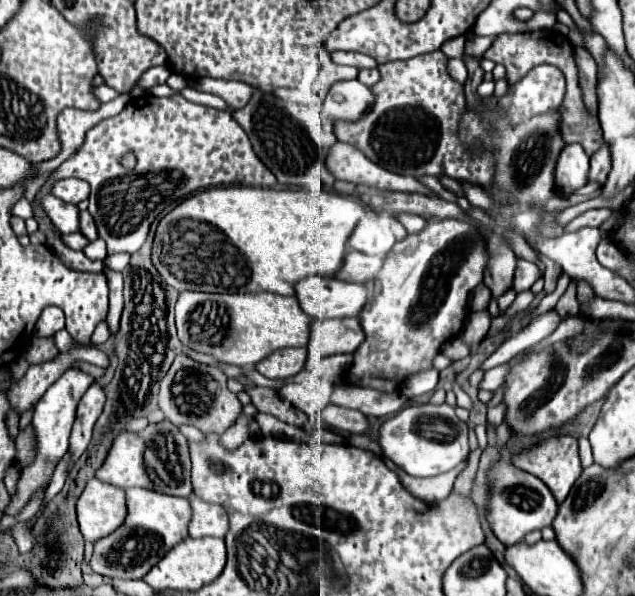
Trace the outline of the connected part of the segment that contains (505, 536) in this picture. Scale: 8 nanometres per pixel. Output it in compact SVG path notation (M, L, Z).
M499 462L489 472L489 478L491 478L493 494L487 504L487 508L489 508L487 520L489 520L495 536L505 546L513 546L513 544L521 542L525 538L525 534L529 534L533 530L547 528L553 524L559 506L555 502L555 496L547 488L547 484L543 484L537 476L523 472L523 470L515 468L513 464Z

